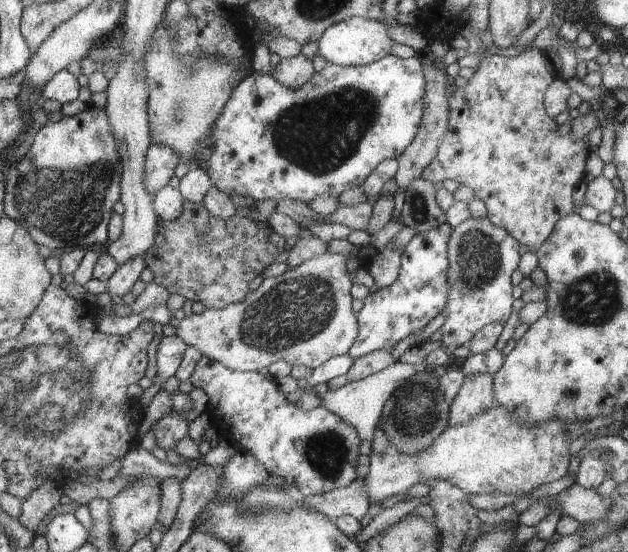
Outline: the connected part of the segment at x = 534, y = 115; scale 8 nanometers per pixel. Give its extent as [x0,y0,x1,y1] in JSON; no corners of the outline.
[422,47,590,252]

